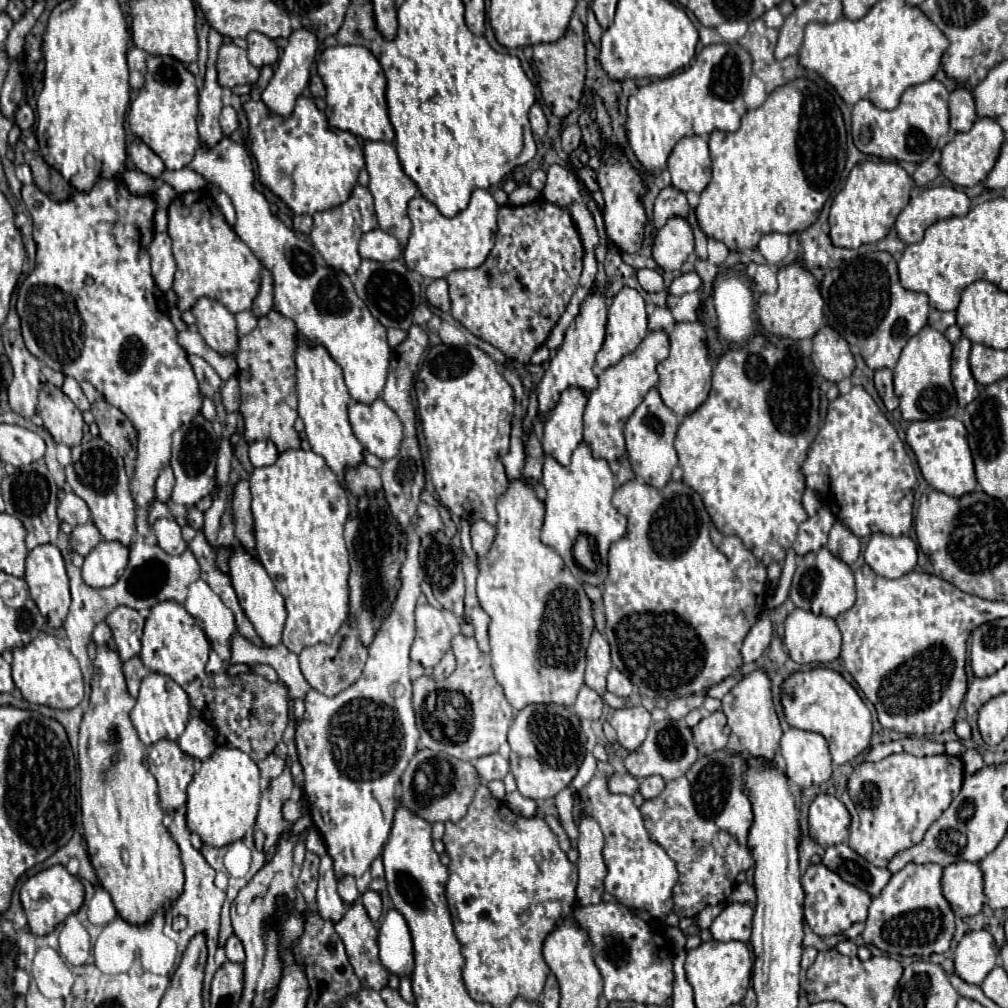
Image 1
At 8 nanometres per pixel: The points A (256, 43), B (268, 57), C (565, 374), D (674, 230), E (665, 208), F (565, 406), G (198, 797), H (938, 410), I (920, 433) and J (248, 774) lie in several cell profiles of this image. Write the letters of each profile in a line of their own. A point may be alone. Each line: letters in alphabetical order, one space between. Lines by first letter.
A B
C
D
E
F
G J
H
I

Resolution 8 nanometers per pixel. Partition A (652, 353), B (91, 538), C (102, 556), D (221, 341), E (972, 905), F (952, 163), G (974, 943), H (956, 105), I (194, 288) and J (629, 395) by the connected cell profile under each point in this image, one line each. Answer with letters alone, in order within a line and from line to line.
A J
B
C
D
E
F
G
H
I

